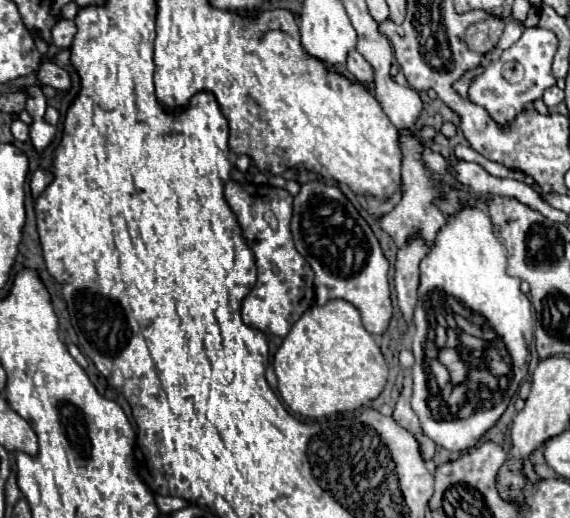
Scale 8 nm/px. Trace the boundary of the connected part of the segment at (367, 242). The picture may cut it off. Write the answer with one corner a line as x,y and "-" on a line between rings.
308,180
300,184
292,208
292,238
296,250
310,262
314,270
316,304
342,298
360,310
362,324
372,334
382,334
392,316
390,288
388,288
388,260
380,244
338,186
324,184
322,180

